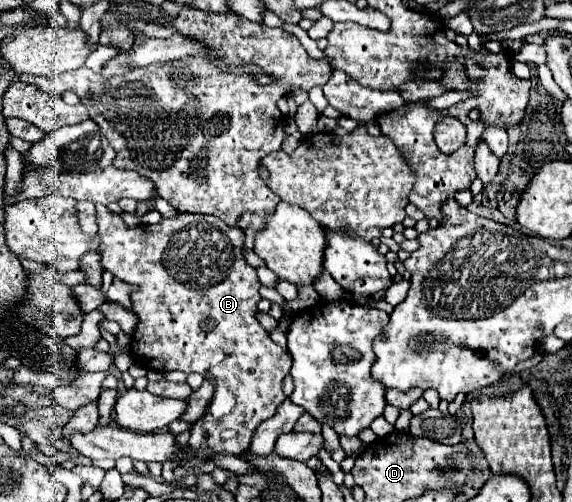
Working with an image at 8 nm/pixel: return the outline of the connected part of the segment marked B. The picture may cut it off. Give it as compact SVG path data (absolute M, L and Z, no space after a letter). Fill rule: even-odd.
M97 206L95 216L99 224L99 246L95 250L101 254L103 270L133 286L131 304L139 318L139 324L131 334L133 362L157 372L197 372L215 386L207 412L191 426L189 446L197 452L197 458L185 462L183 468L189 470L205 462L207 454L241 454L249 448L259 422L271 418L277 406L287 398L283 382L293 364L287 348L277 346L255 318L257 302L261 300L261 282L255 268L251 268L243 258L243 232L227 226L215 216L183 212L179 212L177 218L161 220L161 224L141 224L137 228L129 228L121 216L113 214L107 206Z

